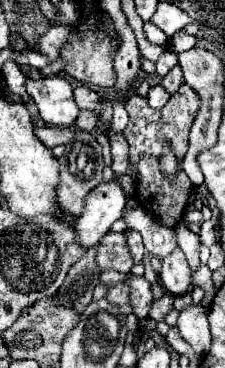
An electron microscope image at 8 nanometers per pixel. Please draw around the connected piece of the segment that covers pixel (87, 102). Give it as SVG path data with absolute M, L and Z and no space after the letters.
M85 84L83 86L77 86L73 90L73 94L75 94L75 102L77 102L77 106L81 110L97 110L101 106L99 92L93 90L93 88L89 88L89 86L85 86Z

